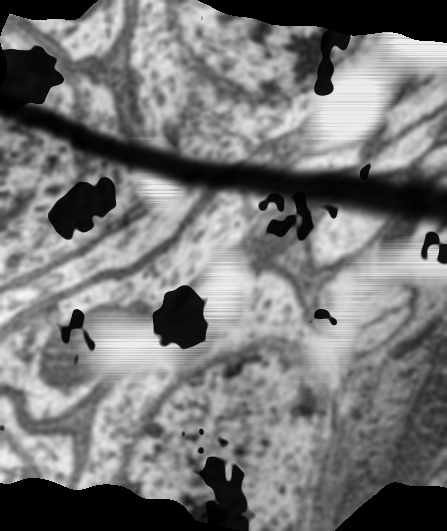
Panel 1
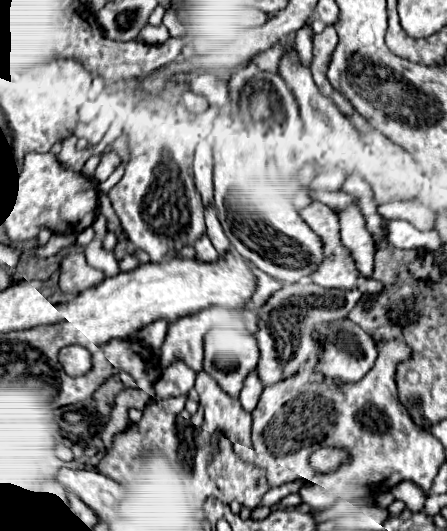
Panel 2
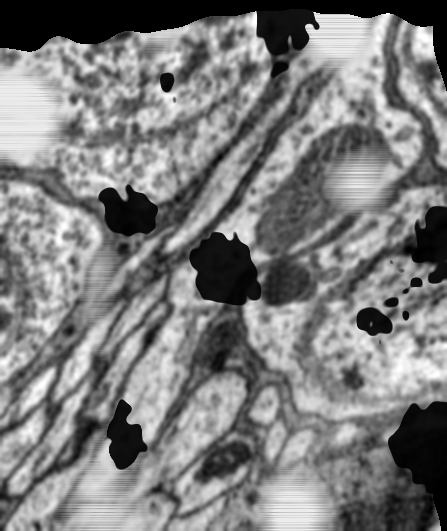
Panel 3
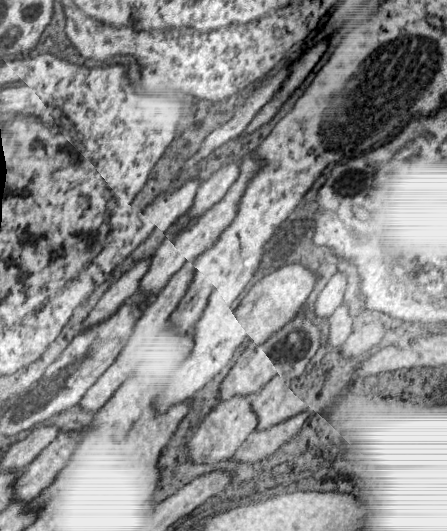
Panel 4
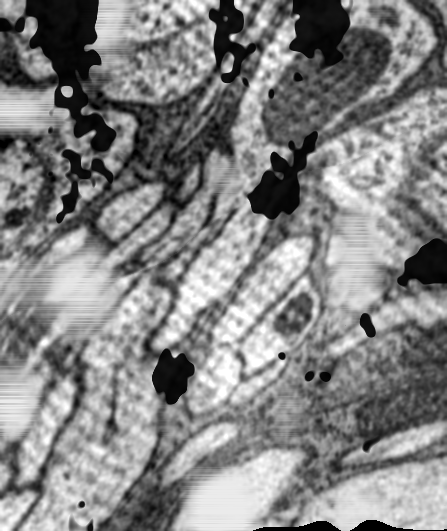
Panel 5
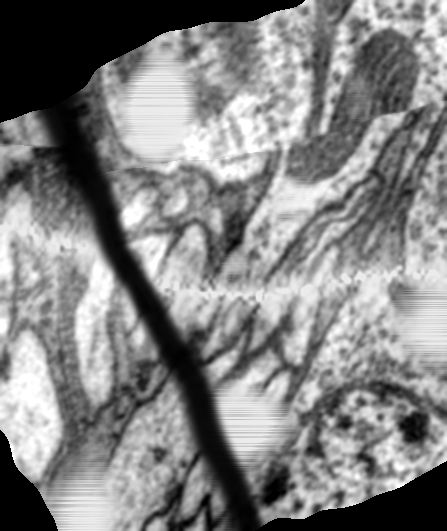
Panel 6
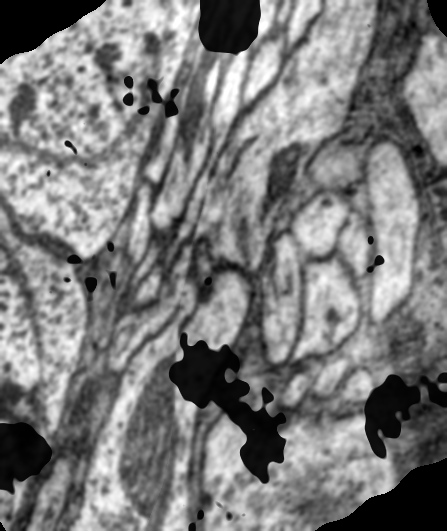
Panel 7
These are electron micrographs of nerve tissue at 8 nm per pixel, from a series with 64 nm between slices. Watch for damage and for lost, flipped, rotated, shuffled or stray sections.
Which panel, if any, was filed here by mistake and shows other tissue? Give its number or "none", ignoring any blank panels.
2

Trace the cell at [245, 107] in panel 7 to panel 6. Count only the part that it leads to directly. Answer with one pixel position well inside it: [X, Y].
[201, 476]

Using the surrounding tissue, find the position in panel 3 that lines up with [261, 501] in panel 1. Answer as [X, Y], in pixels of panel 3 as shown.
[441, 351]

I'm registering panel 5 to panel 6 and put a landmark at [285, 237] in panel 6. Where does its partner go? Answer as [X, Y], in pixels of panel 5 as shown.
[238, 182]

